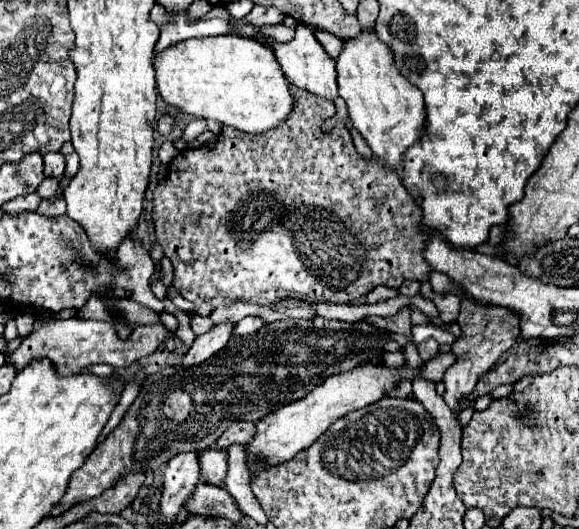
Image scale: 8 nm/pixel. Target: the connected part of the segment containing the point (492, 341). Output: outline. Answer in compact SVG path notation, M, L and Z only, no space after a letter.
M431 271L429 283L437 294L457 294L461 298L458 325L462 327L462 337L452 343L452 351L458 355L458 361L444 373L446 391L442 395L442 399L450 405L454 415L460 417L460 413L464 411L464 401L474 391L474 387L478 383L478 377L482 377L482 373L486 373L498 361L498 357L516 343L516 339L520 335L520 329L518 329L520 319L506 307L478 305L474 299L464 296L460 285L442 273Z

